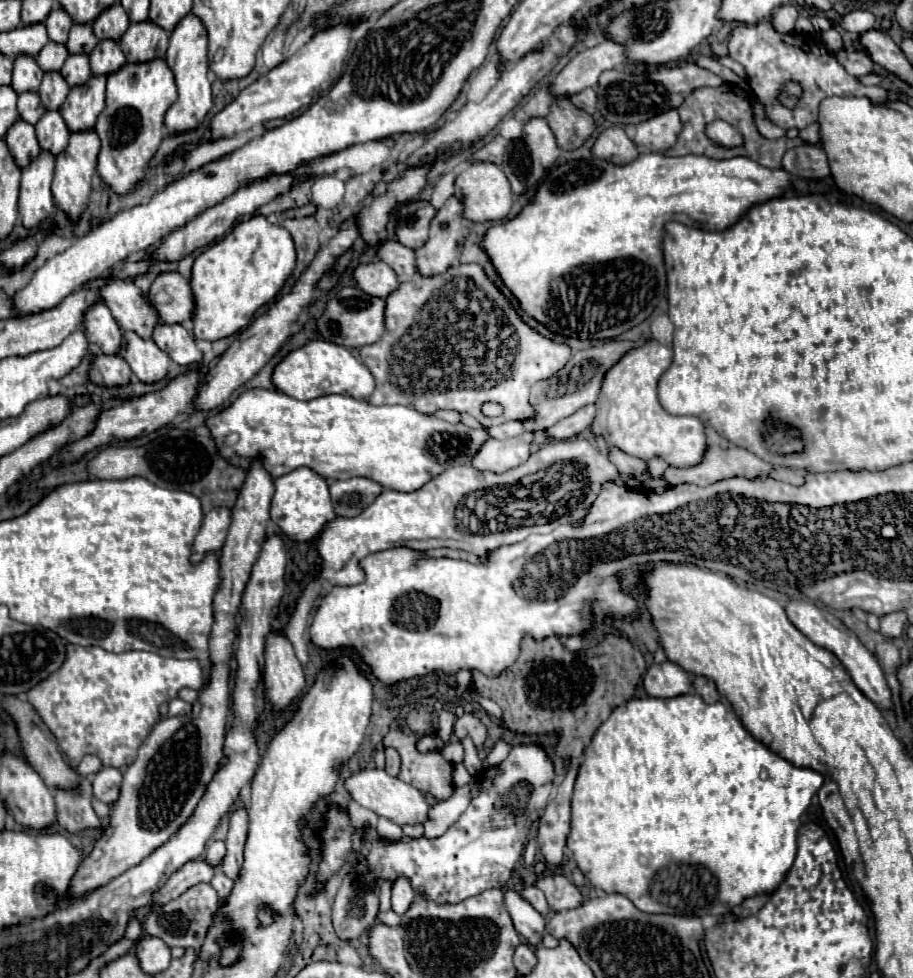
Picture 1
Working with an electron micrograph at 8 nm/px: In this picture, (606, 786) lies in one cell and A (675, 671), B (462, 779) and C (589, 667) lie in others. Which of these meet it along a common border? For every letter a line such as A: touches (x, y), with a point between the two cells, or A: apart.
A: touches (666, 698)
B: apart
C: touches (602, 723)

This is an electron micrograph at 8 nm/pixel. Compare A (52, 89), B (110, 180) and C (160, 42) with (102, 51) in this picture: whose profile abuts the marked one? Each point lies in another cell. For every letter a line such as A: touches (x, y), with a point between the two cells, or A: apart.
A: apart
B: touches (116, 70)
C: touches (122, 51)

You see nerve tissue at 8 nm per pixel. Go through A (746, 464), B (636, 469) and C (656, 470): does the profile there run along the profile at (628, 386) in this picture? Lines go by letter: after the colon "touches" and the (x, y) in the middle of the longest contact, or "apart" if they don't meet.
A: touches (689, 466)
B: touches (626, 452)
C: touches (660, 458)

